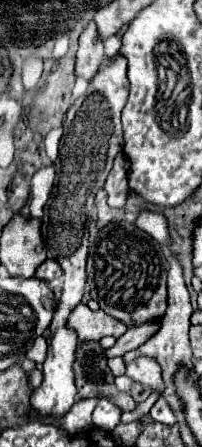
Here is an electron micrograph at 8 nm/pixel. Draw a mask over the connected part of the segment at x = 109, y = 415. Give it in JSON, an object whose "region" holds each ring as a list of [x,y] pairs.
{"region":[[[100,398],[98,406],[94,408],[94,414],[92,414],[92,420],[96,426],[100,426],[102,430],[114,430],[120,422],[120,408],[114,406],[108,398]]]}

